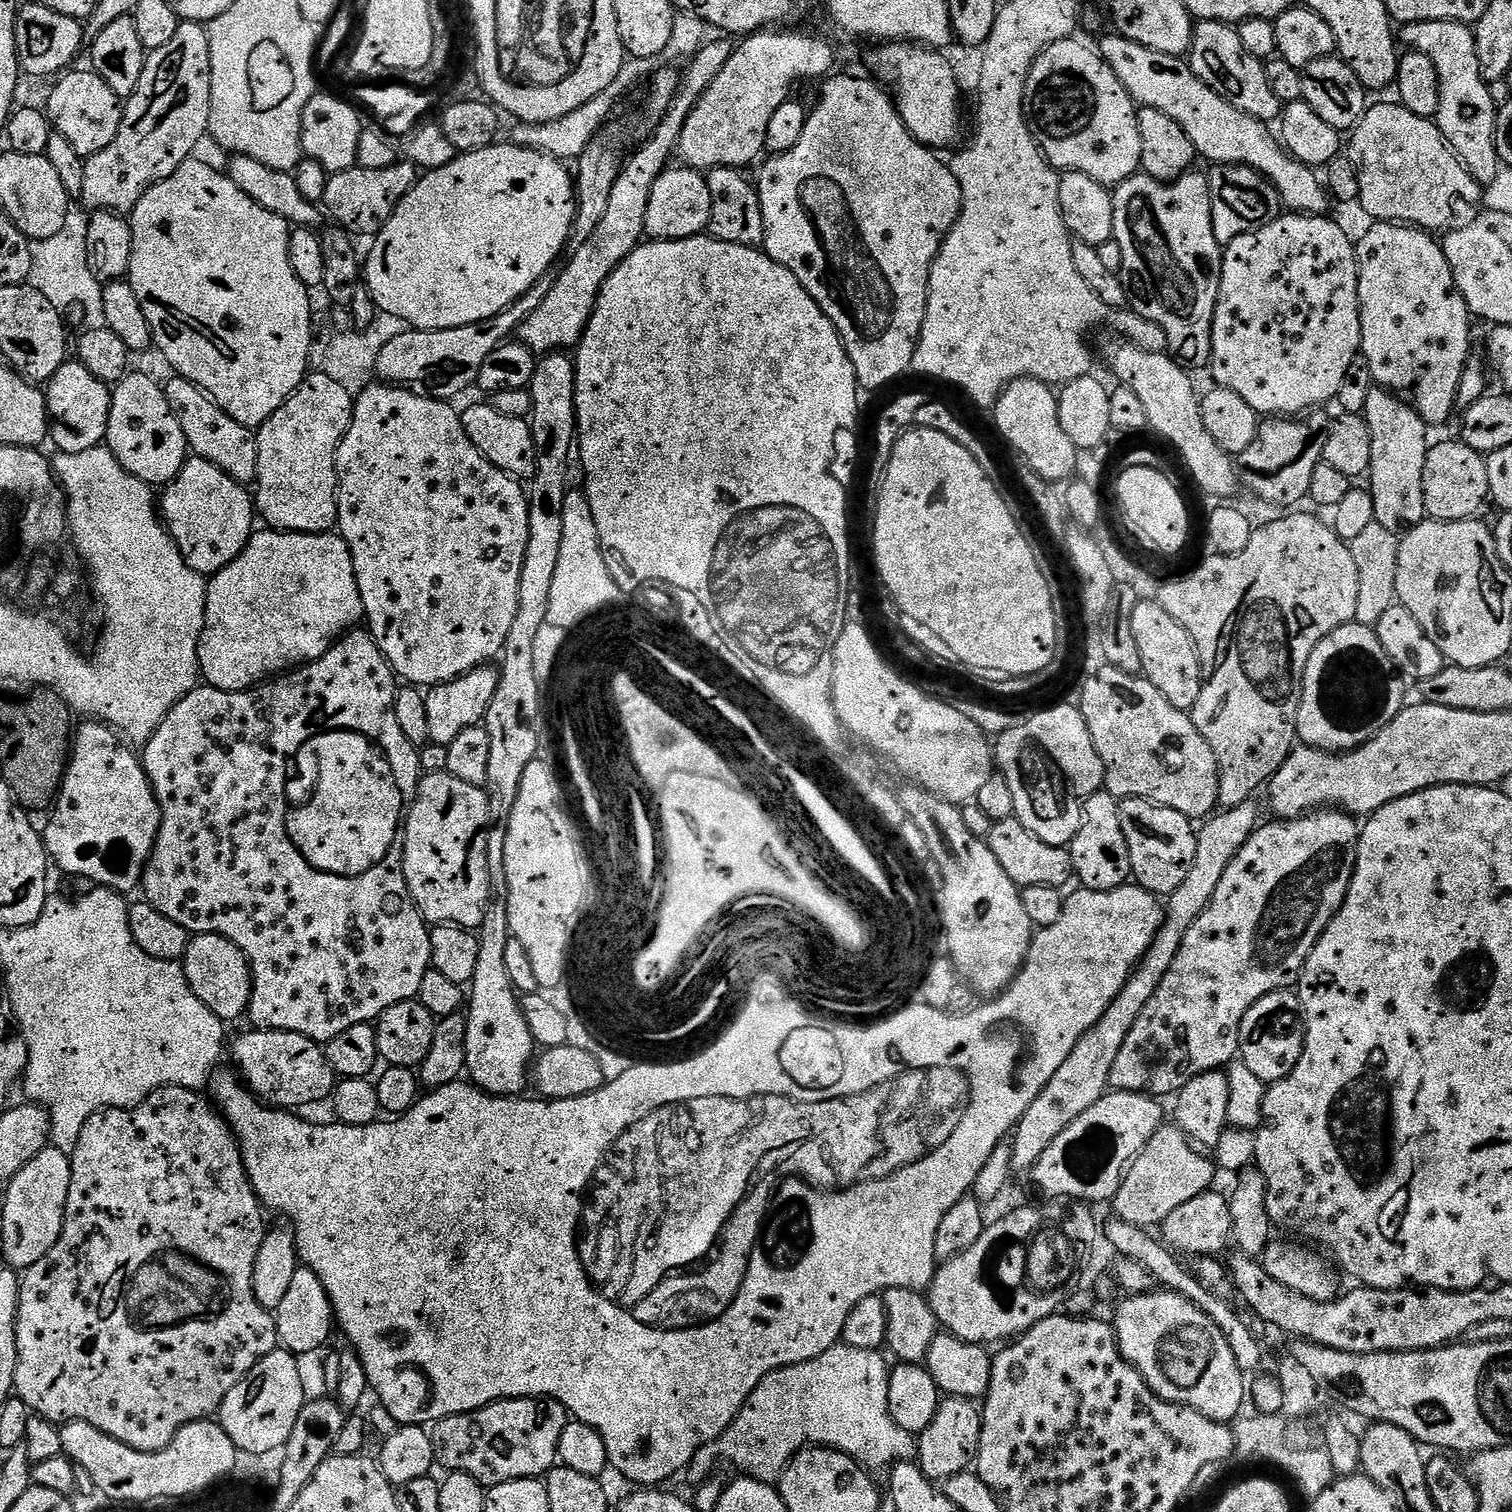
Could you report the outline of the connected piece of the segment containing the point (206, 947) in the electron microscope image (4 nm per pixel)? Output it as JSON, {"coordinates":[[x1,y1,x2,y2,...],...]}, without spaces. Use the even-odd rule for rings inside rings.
{"coordinates":[[209,932,193,935,189,939,182,963,190,982,190,990,194,990,194,994,198,994,198,998,202,998,202,1002,210,1006,210,1010,214,1010,219,1020,231,1022,247,1013,252,997,252,968,242,950,234,946,234,942]]}

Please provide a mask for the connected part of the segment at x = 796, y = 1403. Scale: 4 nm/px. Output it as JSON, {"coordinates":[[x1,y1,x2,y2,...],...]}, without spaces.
{"coordinates":[[843,1342,826,1350,826,1354,818,1354,810,1362,802,1362,794,1366,786,1366,771,1372,750,1394,750,1398,742,1406,742,1410,734,1418,719,1440,707,1444,698,1454,694,1454,690,1465,693,1481,703,1482,713,1475,716,1468,716,1455,720,1455,728,1464,737,1468,737,1473,745,1477,760,1480,764,1484,779,1481,797,1452,809,1446,827,1446,837,1452,845,1452,857,1464,865,1469,887,1469,893,1464,902,1464,916,1460,918,1440,913,1433,902,1430,898,1422,890,1414,890,1386,888,1374,890,1364,880,1357,879,1351,851,1348]]}

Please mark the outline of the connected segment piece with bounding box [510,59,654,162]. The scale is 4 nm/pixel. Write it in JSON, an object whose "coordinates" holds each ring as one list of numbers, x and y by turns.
{"coordinates":[[629,59,622,66,622,70,618,70,618,78,614,78,614,82,610,82,610,86,606,90,602,90,602,94,594,94,594,98,590,98,590,102,578,106,578,110,570,110,570,114,566,114,554,122,542,122,541,124,517,123,515,125,516,129,510,136,511,143,523,148,533,148,539,152,547,152,548,155,556,157,561,162,575,161,584,153,586,146,590,146,590,142,598,135,601,128,609,123,610,117,608,115,615,110,616,100,622,99,635,86,636,76,646,75,645,77,647,77,653,71,652,67,654,68,654,64,651,60]]}

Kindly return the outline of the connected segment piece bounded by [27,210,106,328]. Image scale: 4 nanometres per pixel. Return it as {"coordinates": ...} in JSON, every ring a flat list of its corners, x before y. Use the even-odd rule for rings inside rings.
{"coordinates":[[70,210,65,225,51,238,32,244,31,273,29,287,42,294,51,305,66,310,68,306,82,306,86,312,86,324,106,328,106,316,102,303,103,283,90,270,89,254,86,251,86,237,89,234,89,215,82,210]]}

